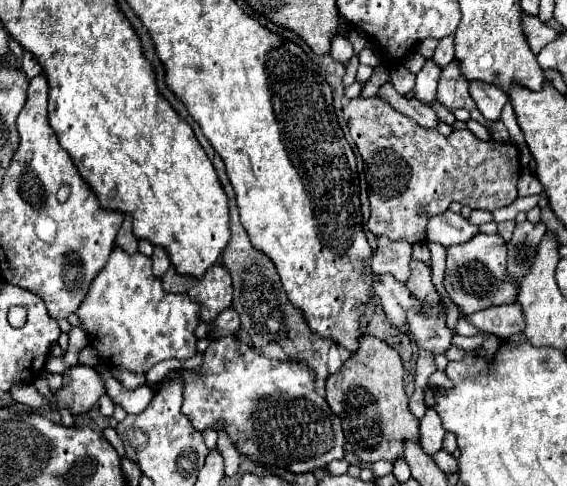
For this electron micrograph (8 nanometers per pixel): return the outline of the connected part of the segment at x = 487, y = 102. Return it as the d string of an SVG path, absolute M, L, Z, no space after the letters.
M471 83L471 97L475 99L479 111L493 121L501 119L501 111L503 105L509 101L509 97L495 85L487 85L487 83Z

